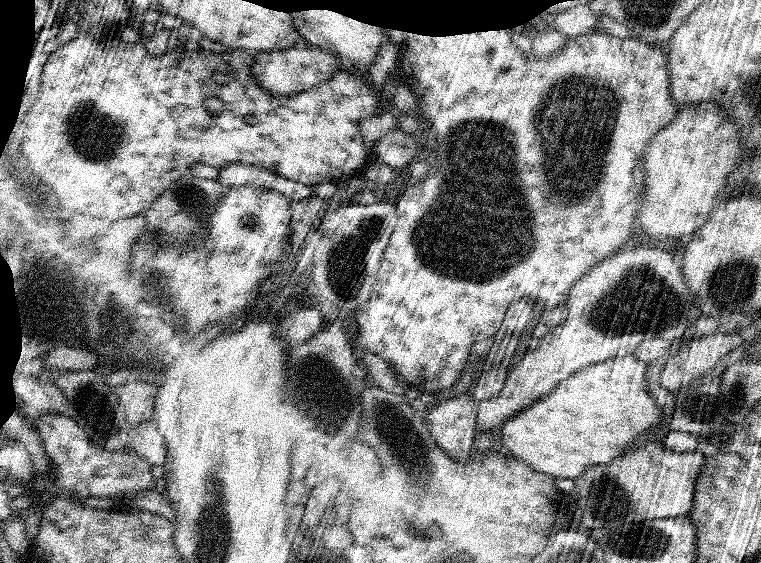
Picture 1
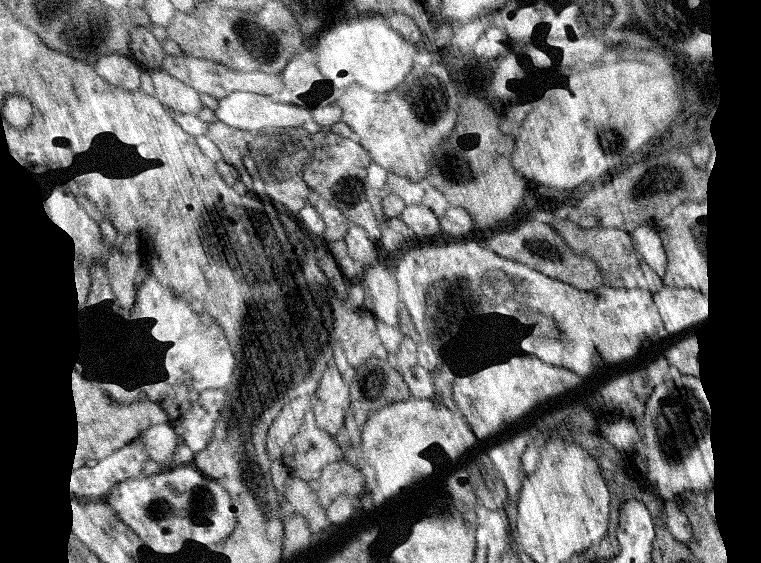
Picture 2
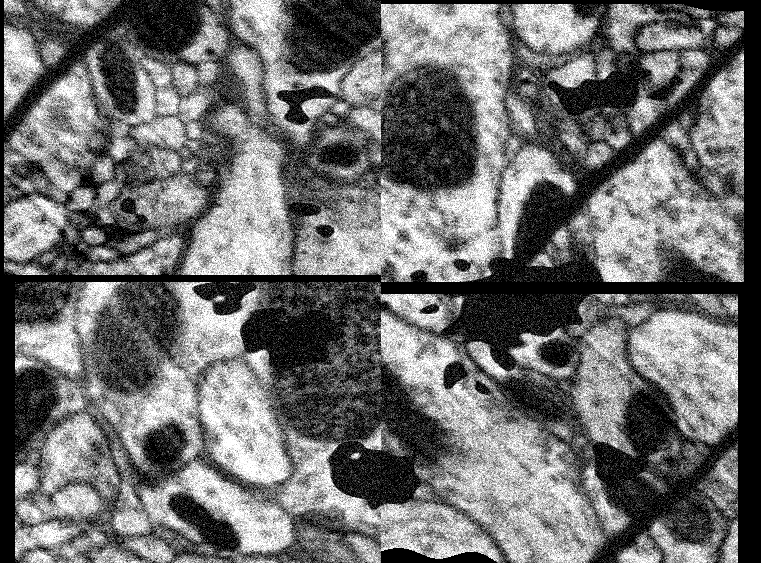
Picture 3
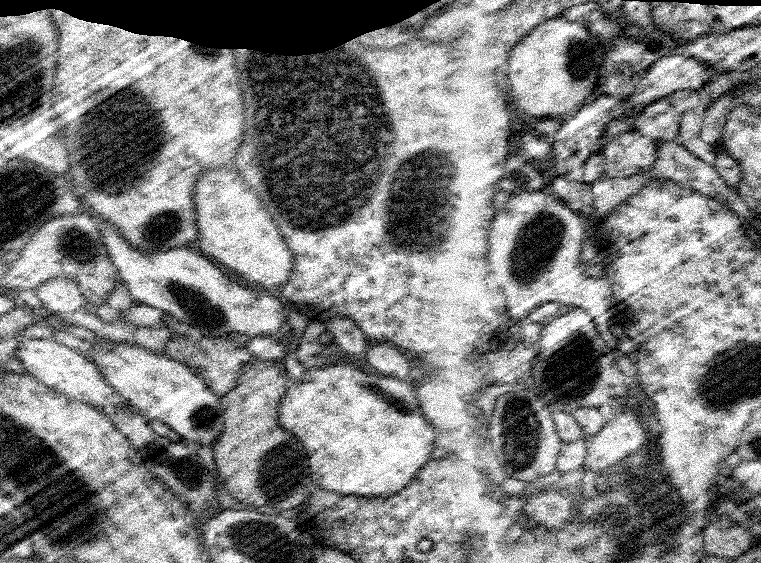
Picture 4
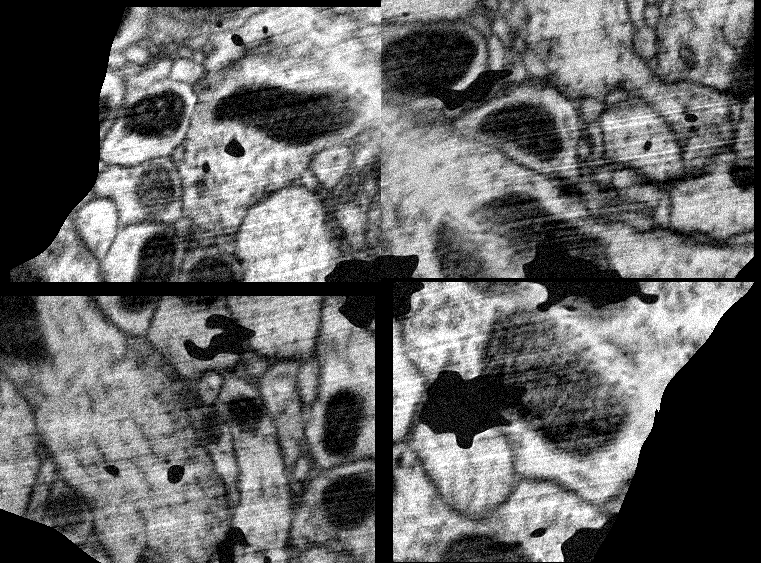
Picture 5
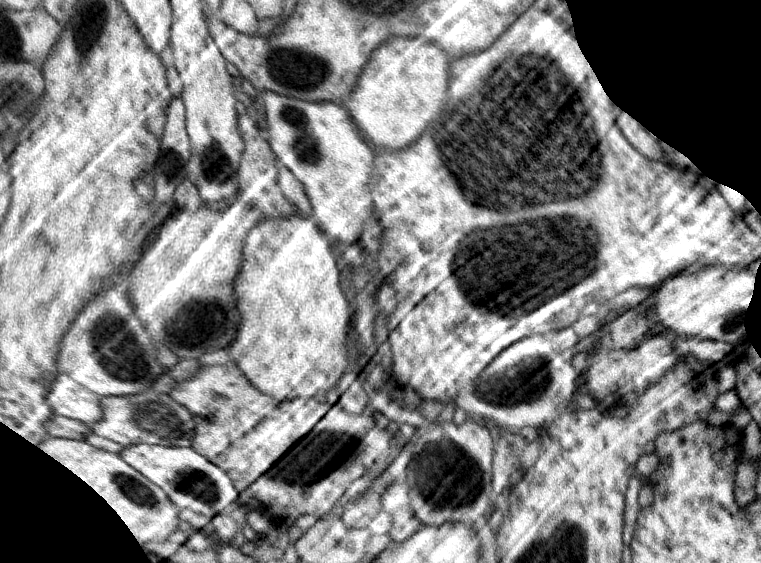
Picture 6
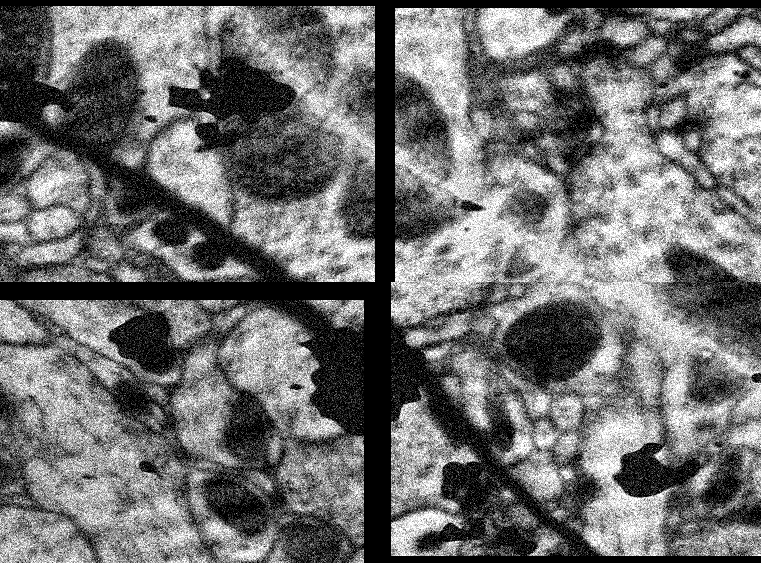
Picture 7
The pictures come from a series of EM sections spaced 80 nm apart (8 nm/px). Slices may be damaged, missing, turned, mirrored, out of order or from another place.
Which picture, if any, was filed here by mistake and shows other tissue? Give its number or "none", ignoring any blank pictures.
2

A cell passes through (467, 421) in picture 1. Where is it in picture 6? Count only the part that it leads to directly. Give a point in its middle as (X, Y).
(352, 398)

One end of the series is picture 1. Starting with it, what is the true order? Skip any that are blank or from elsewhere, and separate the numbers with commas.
1, 5, 6, 7, 3, 4

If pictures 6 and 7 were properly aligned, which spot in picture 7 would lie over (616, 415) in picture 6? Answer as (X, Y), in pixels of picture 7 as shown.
(594, 141)

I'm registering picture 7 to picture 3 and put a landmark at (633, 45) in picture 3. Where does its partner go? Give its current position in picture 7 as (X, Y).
(609, 48)

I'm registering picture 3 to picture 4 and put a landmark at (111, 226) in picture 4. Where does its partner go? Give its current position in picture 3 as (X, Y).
(125, 435)

